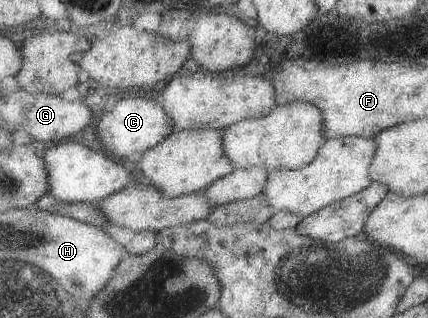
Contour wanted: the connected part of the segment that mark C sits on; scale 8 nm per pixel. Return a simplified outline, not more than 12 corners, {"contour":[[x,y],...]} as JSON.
{"contour":[[160,96],[108,105],[98,135],[130,159],[176,130]]}

